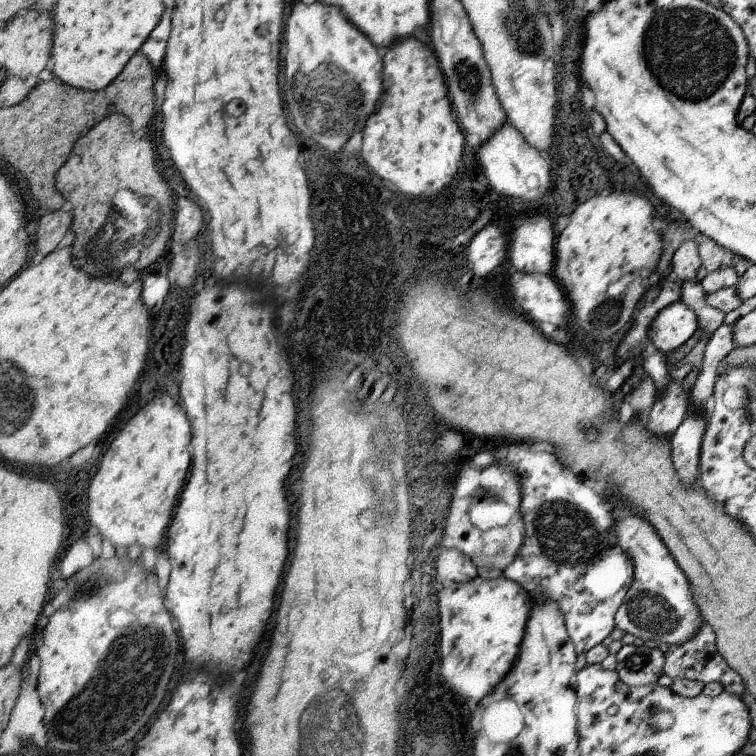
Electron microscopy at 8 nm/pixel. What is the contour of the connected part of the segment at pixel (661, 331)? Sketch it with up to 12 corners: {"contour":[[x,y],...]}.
{"contour":[[679,300],[661,310],[649,330],[651,350],[671,354],[697,328]]}

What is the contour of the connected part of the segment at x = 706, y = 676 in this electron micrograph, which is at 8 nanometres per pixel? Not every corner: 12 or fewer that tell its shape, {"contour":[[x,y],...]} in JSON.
{"contour":[[709,622],[691,640],[669,646],[663,674],[721,684],[743,698],[745,684],[729,668]]}

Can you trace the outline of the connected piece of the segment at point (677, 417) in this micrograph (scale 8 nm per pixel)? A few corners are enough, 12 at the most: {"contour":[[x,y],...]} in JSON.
{"contour":[[675,380],[655,396],[645,428],[669,440],[689,412]]}

